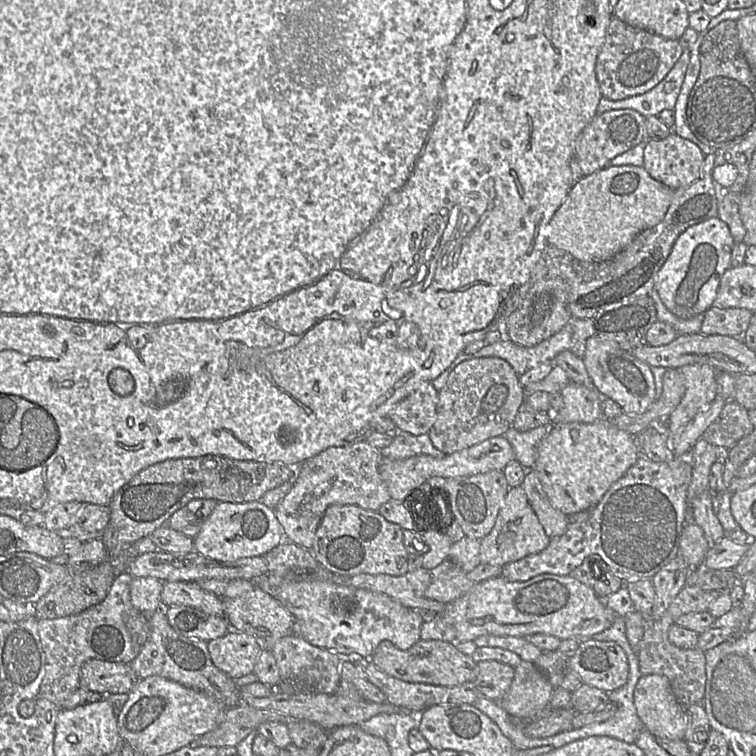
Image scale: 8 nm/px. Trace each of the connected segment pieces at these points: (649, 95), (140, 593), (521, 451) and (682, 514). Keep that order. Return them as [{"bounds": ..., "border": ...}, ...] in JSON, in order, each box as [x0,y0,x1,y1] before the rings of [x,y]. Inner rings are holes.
[{"bounds":[597,49,690,119],"border":[[[684,49],[667,76],[648,92],[623,100],[600,99],[597,115],[610,110],[633,109],[646,119],[663,110],[674,110],[690,62],[689,49]]]},{"bounds":[130,577,163,616],"border":[[[134,577],[130,585],[133,606],[145,616],[152,614],[162,604],[163,582],[152,577]]]},{"bounds":[503,423,550,468],"border":[[[550,423],[525,432],[519,432],[511,427],[503,436],[512,445],[515,451],[515,459],[524,468],[533,468],[539,444],[546,436],[549,429]]]},{"bounds":[501,452,692,583],"border":[[[690,452],[675,457],[670,462],[654,462],[640,456],[637,462],[609,488],[596,506],[569,515],[567,529],[562,535],[551,538],[548,546],[539,553],[505,564],[501,577],[524,582],[545,573],[565,576],[581,565],[586,557],[597,554],[611,572],[624,583],[651,579],[679,554],[680,539],[686,523],[687,491],[692,469]]]}]

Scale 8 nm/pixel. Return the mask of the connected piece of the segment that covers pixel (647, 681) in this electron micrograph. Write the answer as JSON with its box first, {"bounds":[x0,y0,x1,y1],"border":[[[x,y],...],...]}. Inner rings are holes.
{"bounds":[634,674,687,740],"border":[[[657,674],[642,675],[634,690],[634,705],[645,729],[655,738],[667,740],[684,739],[687,728],[685,708],[677,700],[665,676]]]}

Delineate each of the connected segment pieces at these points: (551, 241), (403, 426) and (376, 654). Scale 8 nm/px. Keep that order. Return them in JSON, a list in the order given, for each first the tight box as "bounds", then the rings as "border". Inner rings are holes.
[{"bounds":[546,166,674,262],"border":[[[609,166],[582,177],[570,190],[547,226],[546,244],[584,262],[609,260],[623,251],[642,231],[659,224],[674,191],[654,180],[639,166]]]},{"bounds":[388,382,438,435],"border":[[[432,382],[422,383],[388,414],[397,431],[412,435],[427,434],[436,421],[438,391]]]},{"bounds":[370,639,477,687],"border":[[[422,639],[408,650],[400,650],[390,641],[384,640],[376,647],[370,659],[380,671],[404,682],[446,687],[473,682],[477,664],[471,656],[457,650],[453,643]]]}]

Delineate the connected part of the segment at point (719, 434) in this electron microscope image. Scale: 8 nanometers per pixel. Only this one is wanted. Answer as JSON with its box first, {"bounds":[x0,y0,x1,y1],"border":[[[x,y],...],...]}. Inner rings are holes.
{"bounds":[701,400,754,450],"border":[[[727,400],[719,416],[705,429],[701,438],[720,450],[728,450],[754,428],[748,410],[734,400]]]}

